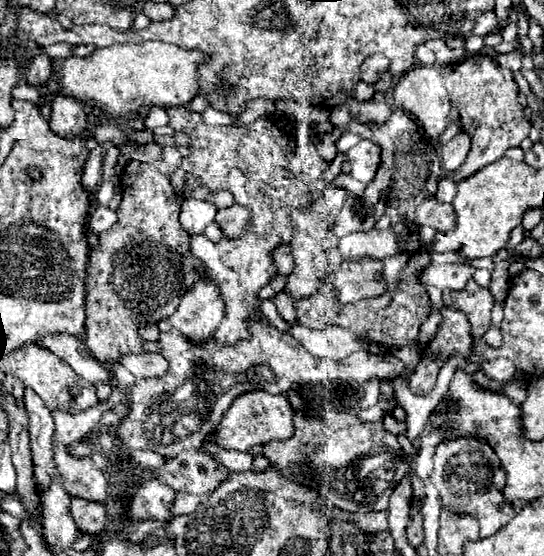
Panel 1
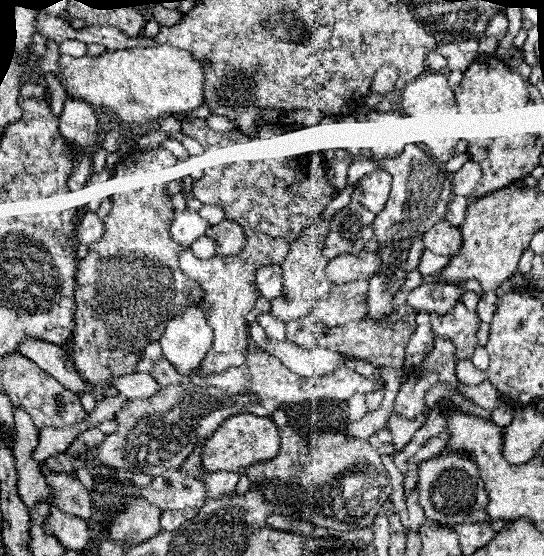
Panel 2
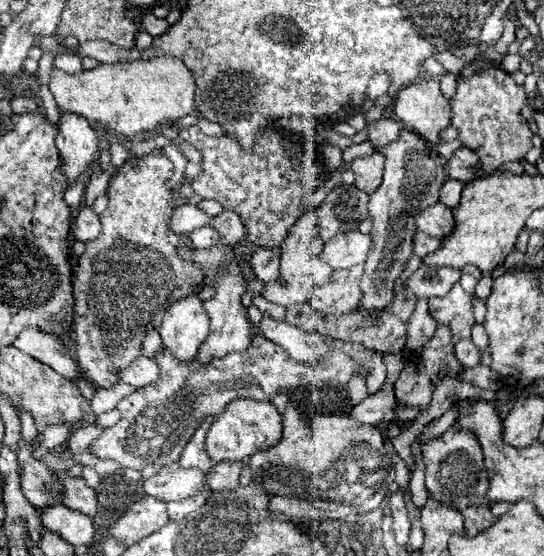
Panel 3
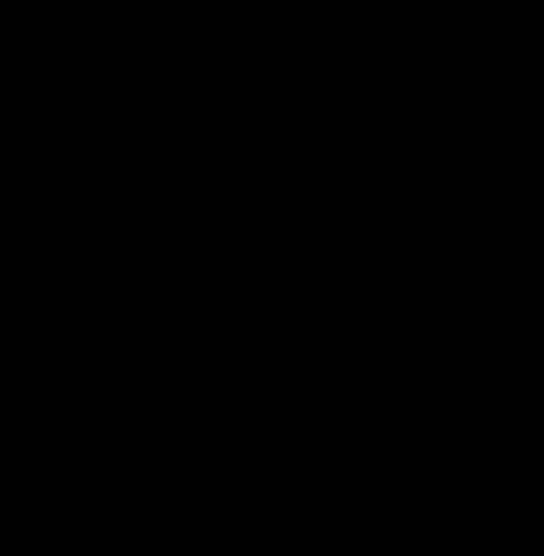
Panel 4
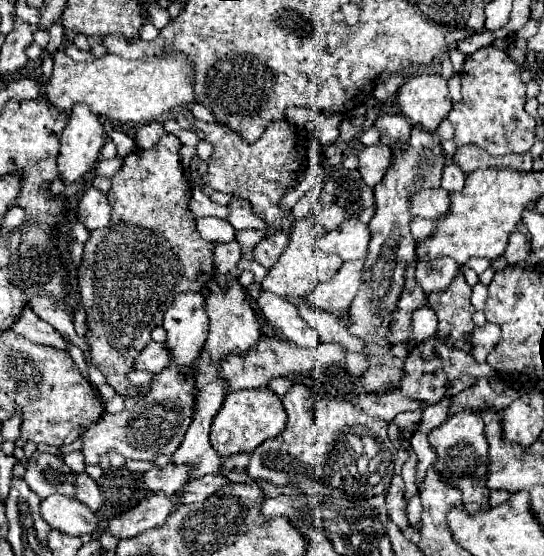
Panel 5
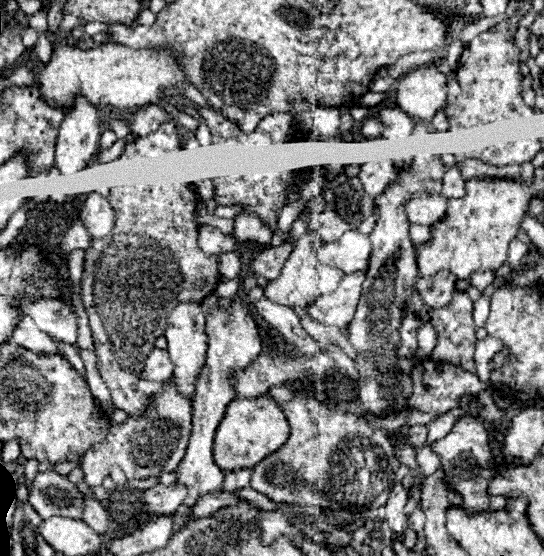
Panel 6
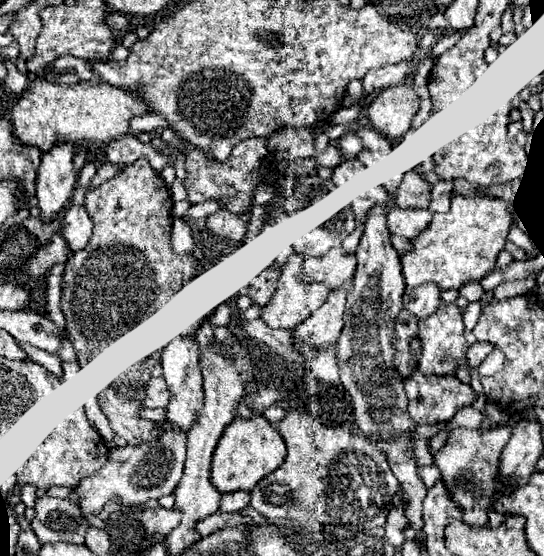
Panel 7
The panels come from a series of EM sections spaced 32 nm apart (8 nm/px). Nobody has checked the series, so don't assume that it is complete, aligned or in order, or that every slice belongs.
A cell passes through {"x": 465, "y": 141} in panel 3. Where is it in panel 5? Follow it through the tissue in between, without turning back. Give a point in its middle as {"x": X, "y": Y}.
{"x": 491, "y": 115}

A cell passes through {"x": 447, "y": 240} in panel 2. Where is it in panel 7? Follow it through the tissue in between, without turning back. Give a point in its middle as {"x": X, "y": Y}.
{"x": 407, "y": 224}

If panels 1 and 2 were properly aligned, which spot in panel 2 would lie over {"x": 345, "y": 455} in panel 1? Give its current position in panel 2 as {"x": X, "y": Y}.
{"x": 329, "y": 475}

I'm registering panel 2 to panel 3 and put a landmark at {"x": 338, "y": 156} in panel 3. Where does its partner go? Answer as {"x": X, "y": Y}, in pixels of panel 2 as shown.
{"x": 344, "y": 173}

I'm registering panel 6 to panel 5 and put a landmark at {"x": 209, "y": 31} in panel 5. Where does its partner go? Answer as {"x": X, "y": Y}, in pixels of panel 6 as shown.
{"x": 206, "y": 16}

